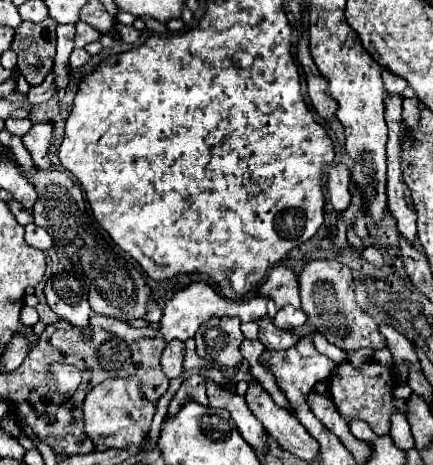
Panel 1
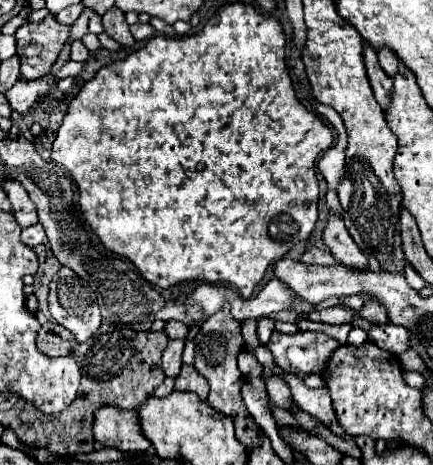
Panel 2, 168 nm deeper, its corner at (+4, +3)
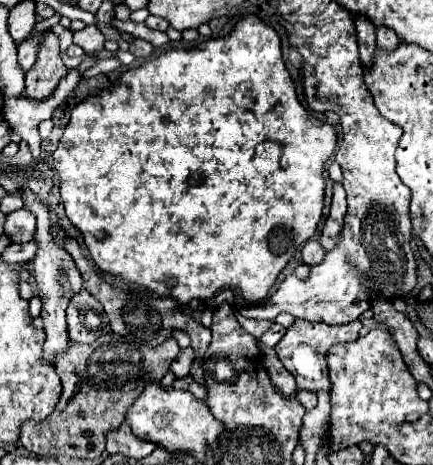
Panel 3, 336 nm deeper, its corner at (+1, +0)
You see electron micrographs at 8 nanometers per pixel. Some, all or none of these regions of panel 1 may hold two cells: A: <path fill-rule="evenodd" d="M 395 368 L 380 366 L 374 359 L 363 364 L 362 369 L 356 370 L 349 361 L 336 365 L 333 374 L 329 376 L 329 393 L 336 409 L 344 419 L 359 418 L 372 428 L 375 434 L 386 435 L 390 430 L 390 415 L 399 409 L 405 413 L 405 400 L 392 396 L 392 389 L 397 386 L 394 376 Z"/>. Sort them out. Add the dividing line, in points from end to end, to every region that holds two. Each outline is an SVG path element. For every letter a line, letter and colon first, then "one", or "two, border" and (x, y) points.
A: one

